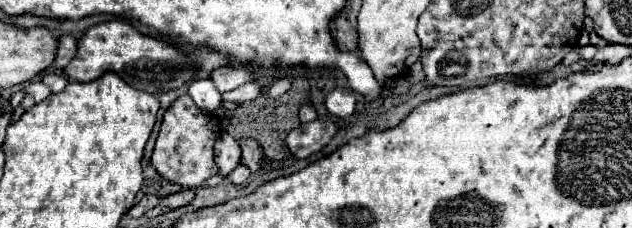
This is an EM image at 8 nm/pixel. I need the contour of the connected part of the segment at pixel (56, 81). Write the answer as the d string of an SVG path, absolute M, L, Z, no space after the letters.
M45 74L43 76L43 80L41 80L43 84L47 84L49 88L51 88L51 92L55 94L55 92L61 92L69 82L63 78L63 74Z

